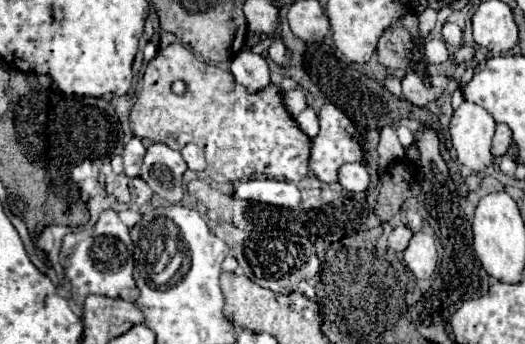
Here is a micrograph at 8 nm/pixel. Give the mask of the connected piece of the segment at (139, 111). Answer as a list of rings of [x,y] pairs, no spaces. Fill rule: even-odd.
[[[174,42],[162,50],[146,64],[146,72],[142,78],[142,88],[138,92],[136,104],[130,114],[130,130],[138,138],[162,140],[170,144],[170,148],[180,150],[184,144],[196,144],[206,154],[206,176],[214,182],[236,182],[250,178],[254,174],[264,174],[268,178],[284,178],[298,182],[308,174],[308,160],[310,160],[310,138],[298,128],[292,114],[286,110],[282,102],[284,90],[278,84],[268,84],[266,88],[248,94],[242,84],[234,80],[228,70],[222,70],[214,64],[206,64],[198,60],[190,48],[180,42]],[[174,80],[186,82],[184,94],[174,94],[172,84]]]

